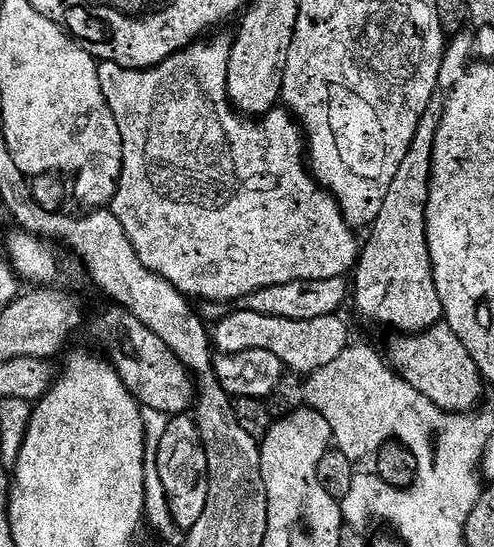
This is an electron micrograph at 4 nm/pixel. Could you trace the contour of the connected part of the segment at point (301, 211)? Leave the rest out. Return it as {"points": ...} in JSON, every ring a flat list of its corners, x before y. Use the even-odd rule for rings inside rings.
{"points":[[213,38,209,43,205,41,194,42,151,69,125,69,114,62,103,62,97,67,100,88,103,89,104,99,107,100,112,115,115,116,120,138,123,140,123,168,111,209,119,224,123,224,123,232,127,232,127,240,131,240,139,260,143,260,147,269,163,276,163,280,170,282,180,294,184,294,190,300,201,298,200,300,205,302,227,304,227,301,235,298,244,300,249,294,259,292,263,288,282,286,299,280,310,282,310,280,345,278,356,267,359,257,359,238,357,242,356,236,353,235,356,233,343,216,337,199,319,185,310,167,306,165,307,142,303,137,302,127,295,121,294,115,285,108,274,108,260,118,239,116,225,92,229,53,233,43,229,38]]}

